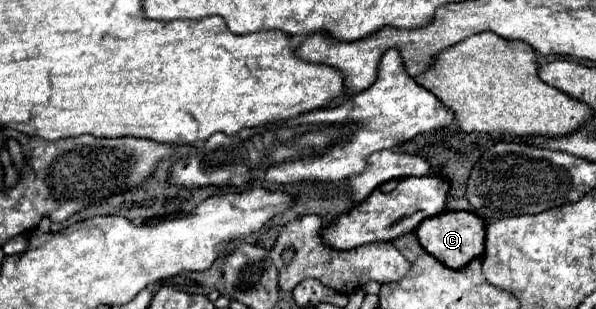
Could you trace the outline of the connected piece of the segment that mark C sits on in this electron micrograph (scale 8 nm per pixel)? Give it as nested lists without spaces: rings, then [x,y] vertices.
[[[444,211],[440,215],[424,219],[416,227],[414,233],[418,237],[418,243],[432,257],[436,257],[440,263],[444,263],[446,267],[452,267],[452,269],[460,269],[468,261],[472,261],[474,257],[480,257],[484,253],[484,241],[486,241],[484,233],[486,233],[486,227],[484,227],[482,219],[476,213],[468,213],[468,211]]]

